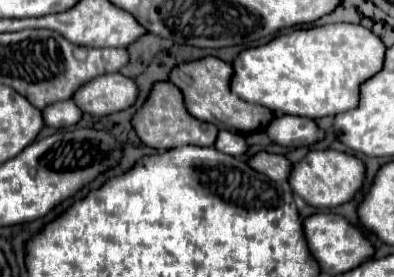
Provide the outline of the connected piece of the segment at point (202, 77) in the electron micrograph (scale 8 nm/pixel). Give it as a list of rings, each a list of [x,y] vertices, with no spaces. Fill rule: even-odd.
[[[205,56],[187,64],[179,64],[171,70],[169,80],[181,90],[187,112],[193,114],[195,118],[203,120],[203,122],[211,122],[221,130],[231,130],[231,132],[241,132],[241,134],[249,134],[253,130],[259,130],[265,122],[271,120],[271,110],[261,108],[257,104],[249,104],[237,96],[233,96],[229,92],[229,78],[231,78],[231,64],[213,58],[213,56]]]

